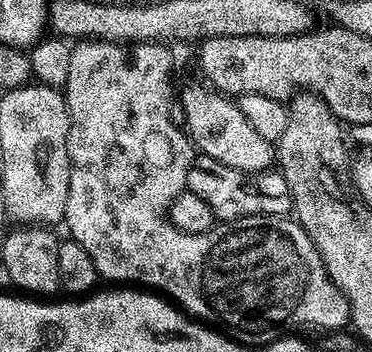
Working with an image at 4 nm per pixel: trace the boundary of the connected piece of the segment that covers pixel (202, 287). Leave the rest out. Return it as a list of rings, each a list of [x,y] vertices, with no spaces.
[[[81,39],[70,48],[71,63],[67,70],[67,83],[63,87],[65,110],[69,113],[69,134],[67,135],[67,151],[69,152],[69,186],[67,187],[67,207],[65,208],[64,228],[69,228],[68,236],[91,255],[97,268],[98,278],[109,280],[109,283],[132,283],[149,291],[164,295],[170,302],[176,303],[186,314],[205,323],[221,325],[237,325],[244,319],[245,313],[253,317],[262,317],[273,325],[314,325],[317,329],[341,329],[350,324],[349,301],[341,294],[340,287],[335,284],[325,270],[323,259],[312,239],[303,226],[288,216],[252,218],[251,223],[221,223],[208,229],[205,233],[184,233],[175,228],[164,216],[163,210],[173,204],[173,200],[186,188],[185,176],[189,174],[191,162],[194,160],[194,146],[184,132],[181,133],[178,122],[169,118],[169,72],[173,69],[173,53],[168,44],[159,41],[94,41]]]

